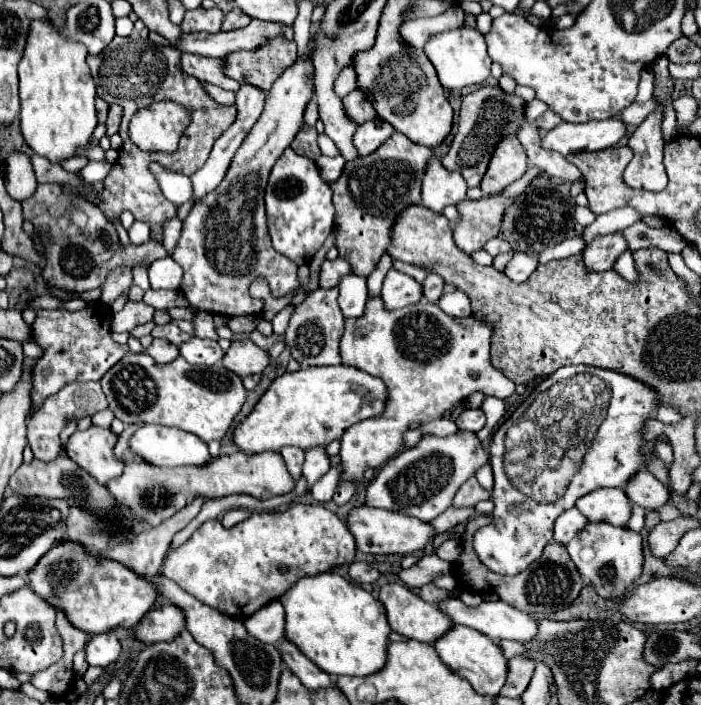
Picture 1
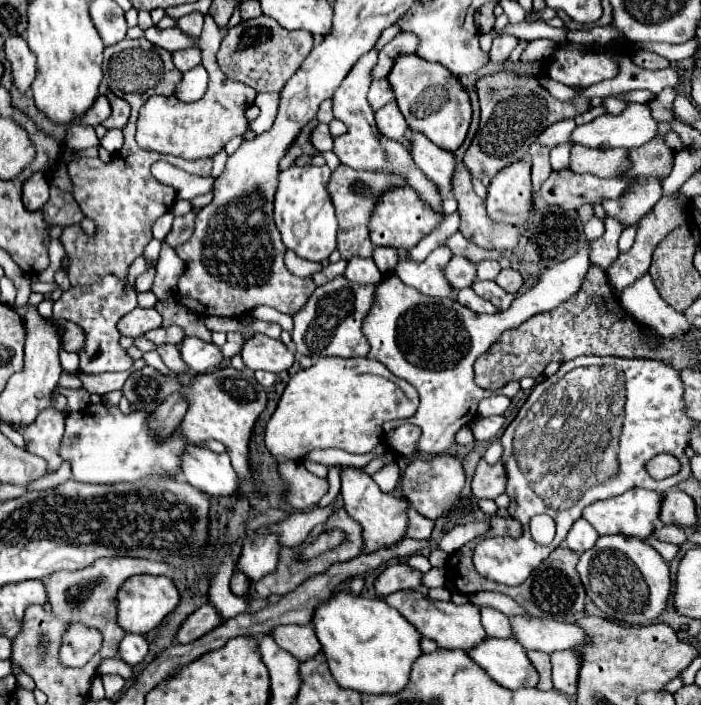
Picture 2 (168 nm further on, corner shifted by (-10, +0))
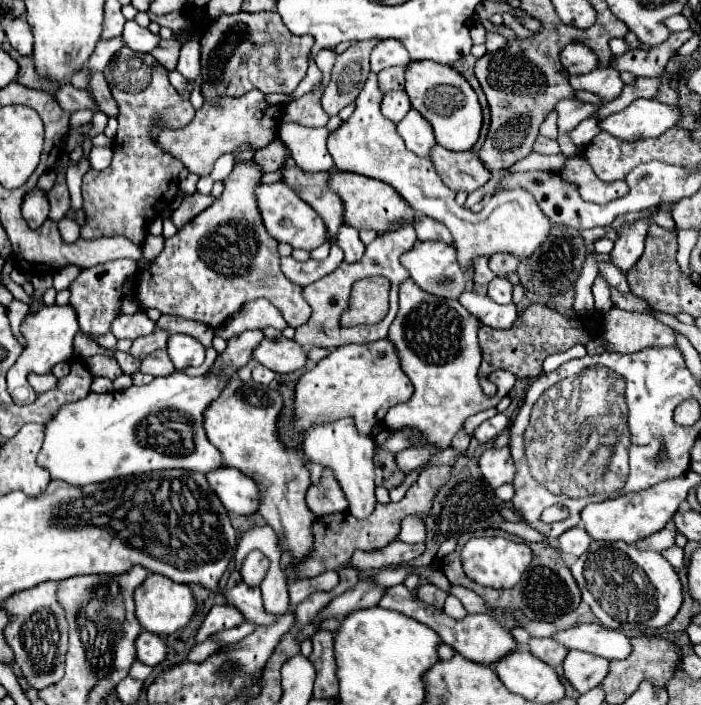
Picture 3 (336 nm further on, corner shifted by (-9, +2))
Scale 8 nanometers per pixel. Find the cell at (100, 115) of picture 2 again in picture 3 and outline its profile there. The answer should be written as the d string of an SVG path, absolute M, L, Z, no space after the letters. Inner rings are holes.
M65 82L65 86L59 86L55 96L57 96L57 102L61 104L61 108L65 108L67 112L77 112L83 108L91 108L93 112L99 110L87 90L77 90L69 82Z

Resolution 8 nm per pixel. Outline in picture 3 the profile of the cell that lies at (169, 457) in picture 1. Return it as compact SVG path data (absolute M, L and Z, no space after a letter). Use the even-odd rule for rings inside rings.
M217 468L207 474L207 480L229 512L241 516L257 514L261 498L259 486L253 478L247 478L235 468Z

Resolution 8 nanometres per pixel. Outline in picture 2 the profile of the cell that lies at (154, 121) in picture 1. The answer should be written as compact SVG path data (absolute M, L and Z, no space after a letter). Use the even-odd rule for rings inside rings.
M210 14L204 16L204 30L200 34L200 42L202 42L200 48L202 66L210 74L210 84L204 98L186 104L176 96L150 96L148 102L140 108L140 116L138 116L136 142L140 148L154 150L160 154L182 156L186 160L196 160L196 158L214 156L230 138L246 132L248 120L244 118L244 112L248 106L252 106L256 92L250 86L228 80L226 74L218 68L216 52L222 42L222 32Z

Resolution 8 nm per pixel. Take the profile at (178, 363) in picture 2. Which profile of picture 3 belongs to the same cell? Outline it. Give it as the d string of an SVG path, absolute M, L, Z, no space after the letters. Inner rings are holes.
M155 350L151 356L147 356L143 362L141 362L141 372L147 372L151 376L165 376L165 374L171 374L175 368L167 356L165 350Z

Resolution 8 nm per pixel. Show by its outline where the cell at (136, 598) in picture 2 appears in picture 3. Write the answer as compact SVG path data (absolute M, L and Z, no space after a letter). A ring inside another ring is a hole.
M149 574L145 582L135 590L135 614L141 622L141 626L153 634L173 634L179 628L187 626L197 610L197 602L185 584L177 584L169 578L163 578L161 574Z

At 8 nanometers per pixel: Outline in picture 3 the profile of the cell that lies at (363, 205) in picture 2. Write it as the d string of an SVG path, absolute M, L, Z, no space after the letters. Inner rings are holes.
M293 158L285 160L281 172L281 180L293 186L293 190L297 190L297 196L309 202L309 206L313 206L313 210L321 214L321 218L327 224L327 230L331 232L331 236L335 236L339 226L343 224L343 204L341 198L329 190L327 178L329 178L327 172L317 174L303 172L301 168L297 168Z

